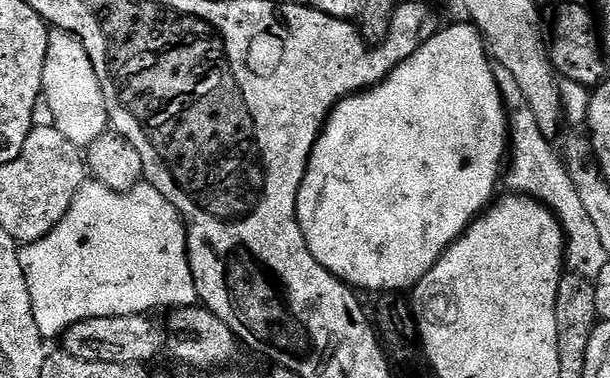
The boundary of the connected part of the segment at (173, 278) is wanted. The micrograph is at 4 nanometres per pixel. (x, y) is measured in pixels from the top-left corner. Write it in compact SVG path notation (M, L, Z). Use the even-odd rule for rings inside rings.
M94 180L84 181L67 215L41 240L26 243L19 251L19 259L29 284L33 320L37 320L44 340L58 339L71 326L90 318L147 314L162 306L178 308L199 302L187 259L187 227L183 217L157 188L146 184L118 194Z

